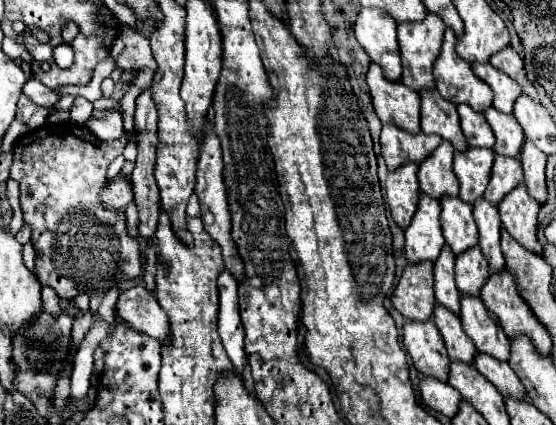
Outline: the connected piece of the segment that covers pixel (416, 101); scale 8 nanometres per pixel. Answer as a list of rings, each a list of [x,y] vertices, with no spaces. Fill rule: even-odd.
[[[372,63],[368,71],[368,87],[376,115],[382,123],[392,123],[408,133],[420,131],[420,95],[400,85],[400,81],[386,81],[382,69]]]

